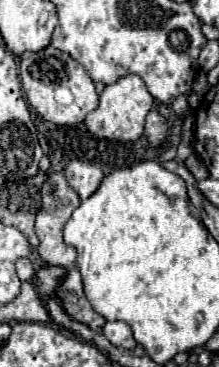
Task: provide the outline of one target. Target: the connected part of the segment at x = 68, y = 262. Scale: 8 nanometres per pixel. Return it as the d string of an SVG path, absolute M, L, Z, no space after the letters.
M48 172L48 178L46 178L46 182L42 184L40 194L42 194L42 206L40 206L38 216L36 216L36 234L38 234L38 238L40 238L38 252L40 252L40 256L42 256L42 260L44 260L46 264L70 268L70 266L76 262L76 250L64 242L64 238L62 238L62 228L64 228L66 220L72 216L72 212L78 208L80 198L78 198L78 194L70 188L70 184L66 182L66 176L64 176L62 172Z

